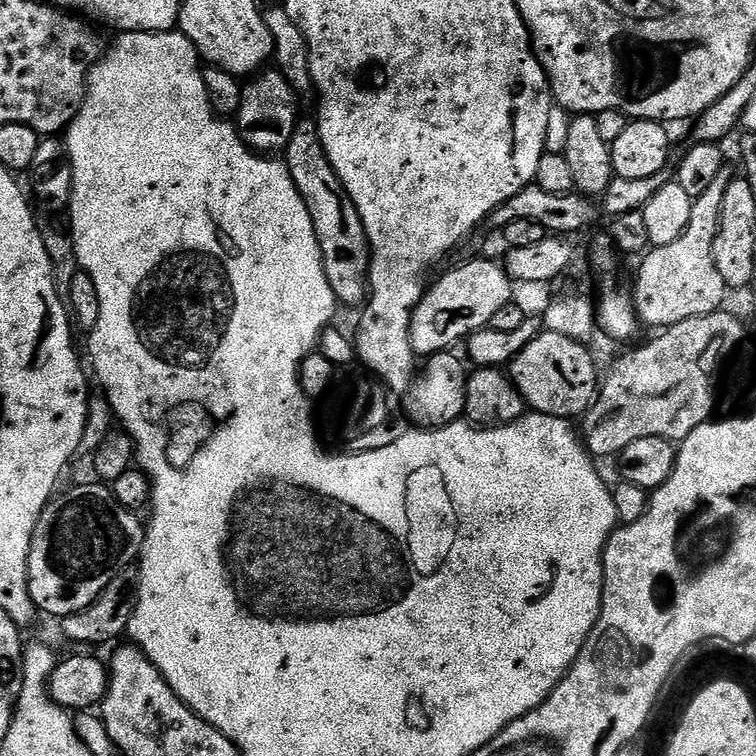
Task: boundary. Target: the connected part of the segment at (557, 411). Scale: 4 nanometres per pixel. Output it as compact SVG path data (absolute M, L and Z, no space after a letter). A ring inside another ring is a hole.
M544 330L519 352L510 365L510 375L513 386L522 394L525 405L531 411L571 421L572 416L583 417L584 413L592 407L592 403L596 401L596 393L602 376L599 371L596 373L596 360L588 347L587 343Z

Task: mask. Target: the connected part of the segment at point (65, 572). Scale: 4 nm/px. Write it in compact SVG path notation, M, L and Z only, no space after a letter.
M95 482L96 484L80 484L77 488L72 488L69 492L61 491L59 494L53 495L52 499L48 501L48 505L42 510L42 514L38 518L38 522L34 526L34 534L30 542L30 558L28 559L28 589L30 596L36 603L37 609L41 613L44 612L48 616L56 616L55 618L63 618L70 614L78 614L82 610L86 610L86 606L90 606L98 598L98 594L102 594L106 590L106 586L110 586L110 582L114 582L114 578L121 575L125 570L137 563L140 549L144 546L146 539L146 528L139 520L137 513L131 508L122 506L118 502L118 498L114 498L111 487L104 482Z

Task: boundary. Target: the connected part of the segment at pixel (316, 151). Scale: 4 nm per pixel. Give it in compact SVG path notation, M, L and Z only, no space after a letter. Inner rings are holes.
M297 119L296 129L290 142L284 147L282 159L288 165L290 178L294 178L294 186L298 186L298 194L302 194L302 202L306 202L306 210L310 210L310 222L314 222L314 234L318 238L318 246L322 250L326 278L330 282L331 289L334 290L337 301L341 305L357 305L357 307L363 305L367 301L370 286L368 272L372 269L372 246L368 243L368 235L362 226L362 218L358 214L350 194L346 194L334 166L330 166L330 158L322 146L320 125L315 119Z

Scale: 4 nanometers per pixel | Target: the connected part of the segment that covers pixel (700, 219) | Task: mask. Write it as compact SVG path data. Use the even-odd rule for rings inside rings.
M725 166L722 174L718 174L707 188L706 194L693 200L690 222L682 238L670 242L670 246L652 248L639 261L640 273L636 276L634 299L641 325L648 327L649 324L656 328L652 330L663 330L686 318L721 311L725 287L722 274L718 274L718 266L714 266L714 238L720 225L722 198L726 198L726 190L733 179L732 168Z

